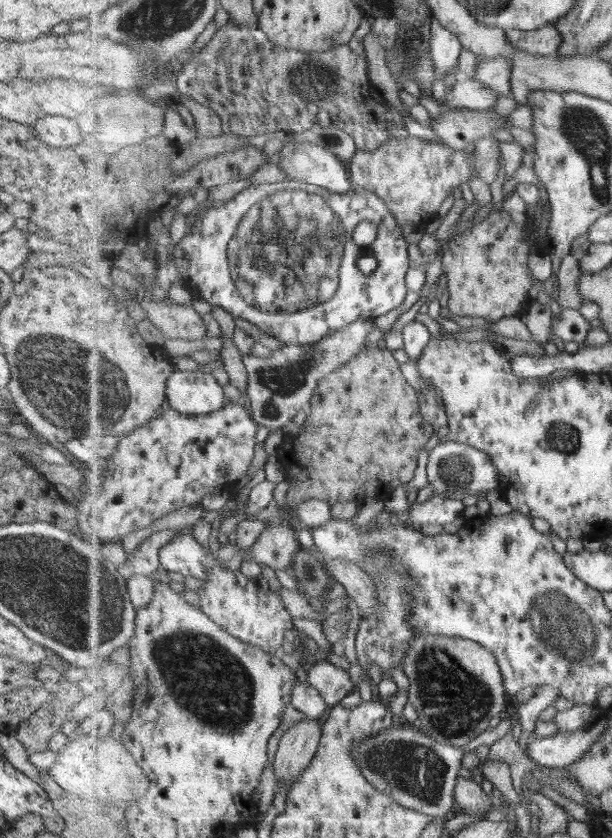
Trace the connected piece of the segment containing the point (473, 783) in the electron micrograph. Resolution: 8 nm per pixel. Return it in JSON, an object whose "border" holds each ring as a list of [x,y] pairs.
{"border":[[[458,777],[454,798],[458,806],[470,814],[484,814],[487,811],[488,794],[481,788],[478,777]]]}

